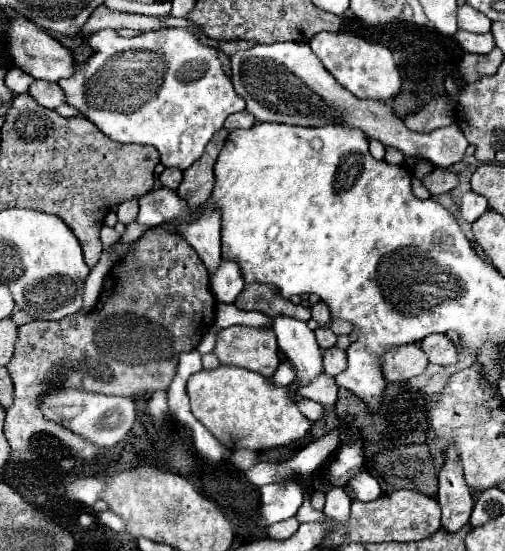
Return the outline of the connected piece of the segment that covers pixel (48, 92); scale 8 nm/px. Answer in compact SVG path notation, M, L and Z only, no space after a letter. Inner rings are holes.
M34 80L28 88L28 94L34 96L34 100L38 104L42 104L44 108L56 108L60 104L64 104L64 96L58 84L54 82L44 82L44 80Z

